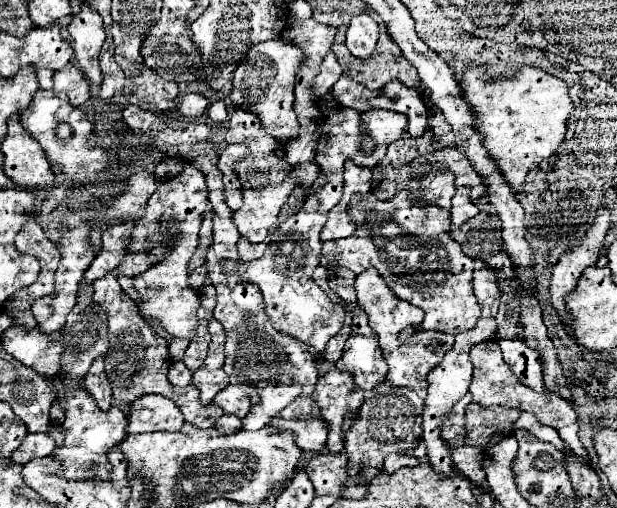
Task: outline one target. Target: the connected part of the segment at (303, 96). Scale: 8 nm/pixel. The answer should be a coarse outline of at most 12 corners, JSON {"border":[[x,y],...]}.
{"border":[[314,19],[292,23],[282,37],[304,53],[296,75],[298,113],[320,115],[312,81],[336,29]]}

